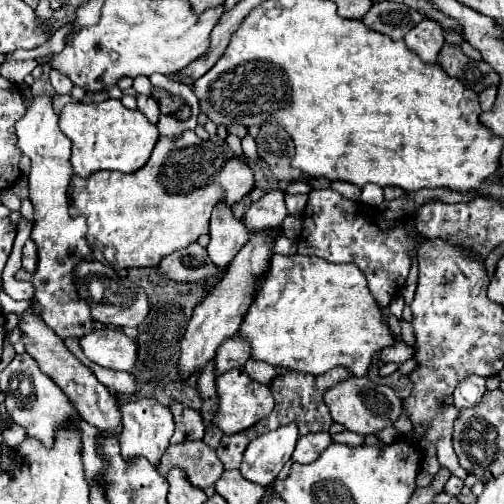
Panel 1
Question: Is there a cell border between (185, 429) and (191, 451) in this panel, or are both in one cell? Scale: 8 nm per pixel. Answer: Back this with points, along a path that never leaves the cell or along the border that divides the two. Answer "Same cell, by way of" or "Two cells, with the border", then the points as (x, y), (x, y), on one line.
Two cells, with the border (171, 444), (181, 444), (191, 441), (203, 440)

